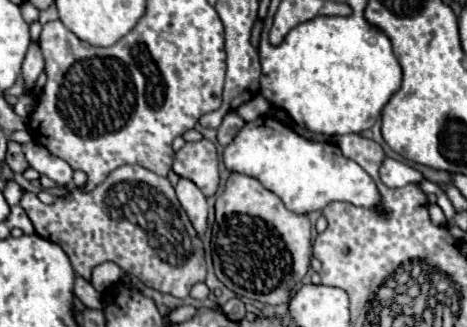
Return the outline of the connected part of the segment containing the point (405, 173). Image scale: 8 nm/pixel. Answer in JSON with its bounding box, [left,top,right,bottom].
[380,159,422,187]

